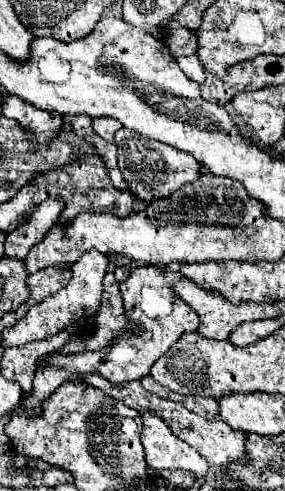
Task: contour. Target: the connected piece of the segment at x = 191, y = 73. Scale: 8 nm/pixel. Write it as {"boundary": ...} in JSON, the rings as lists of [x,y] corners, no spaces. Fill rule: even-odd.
{"boundary":[[[182,56],[182,58],[178,58],[178,66],[180,66],[182,72],[184,72],[188,78],[192,78],[192,80],[196,80],[196,82],[200,82],[200,84],[206,80],[206,72],[204,72],[204,68],[200,66],[200,62],[198,62],[196,56]]]}

